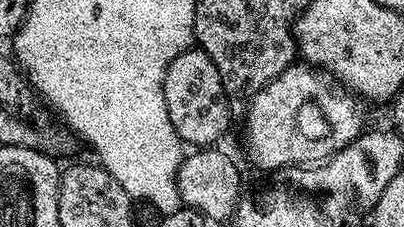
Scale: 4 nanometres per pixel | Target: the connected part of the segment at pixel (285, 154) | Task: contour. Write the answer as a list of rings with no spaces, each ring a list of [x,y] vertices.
[[[294,62],[248,101],[248,111],[242,117],[248,156],[268,174],[296,165],[319,165],[365,131],[359,106],[357,97],[334,82],[329,73]]]

